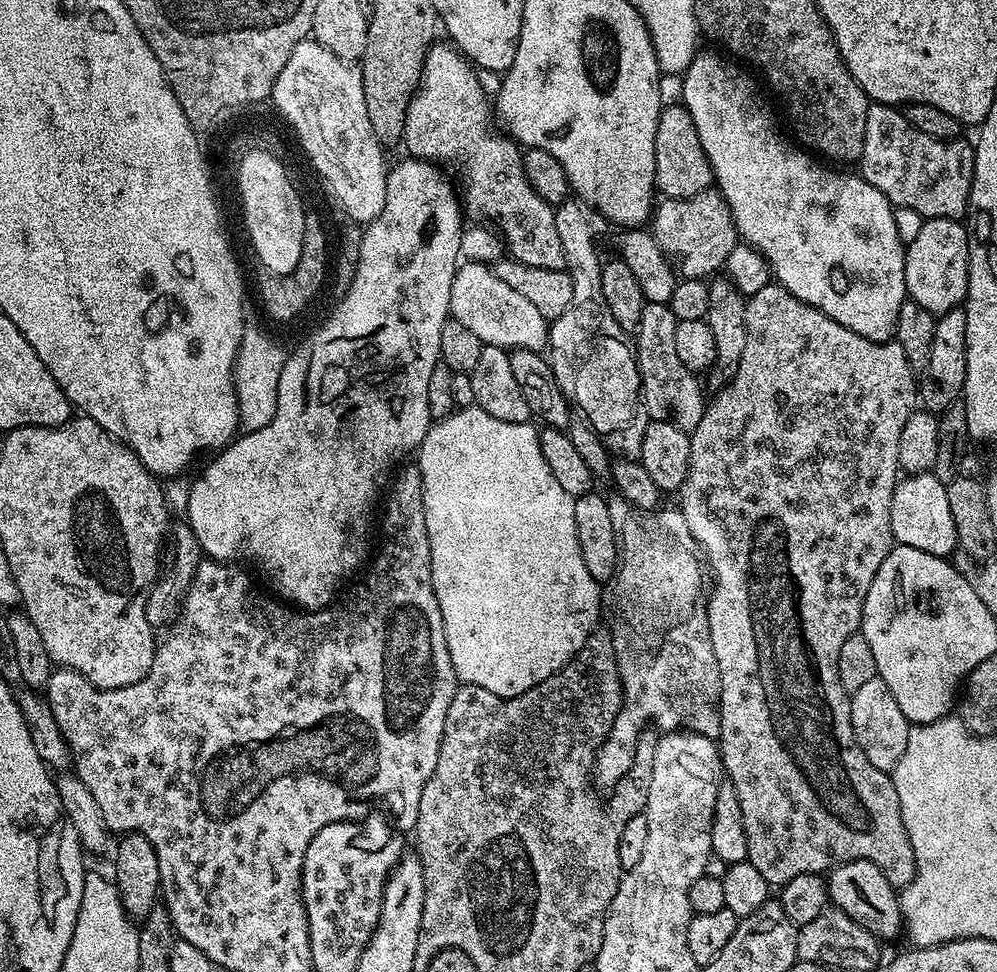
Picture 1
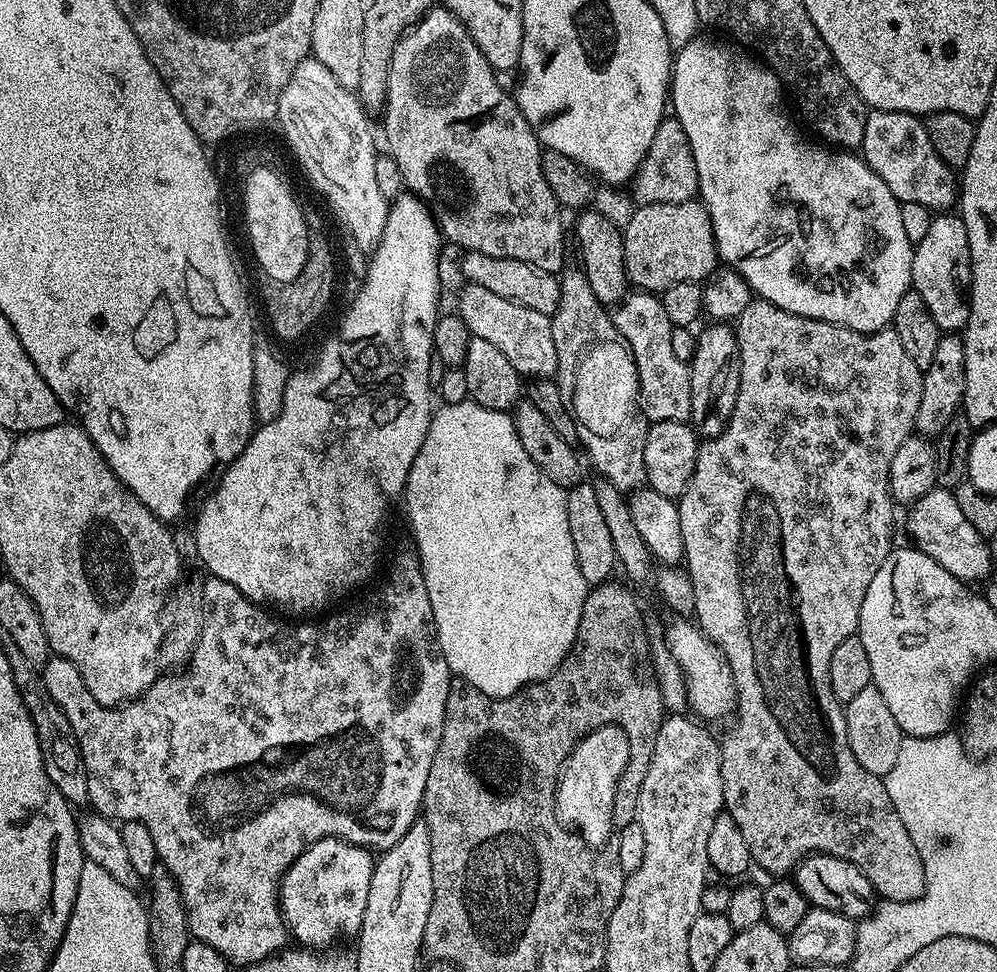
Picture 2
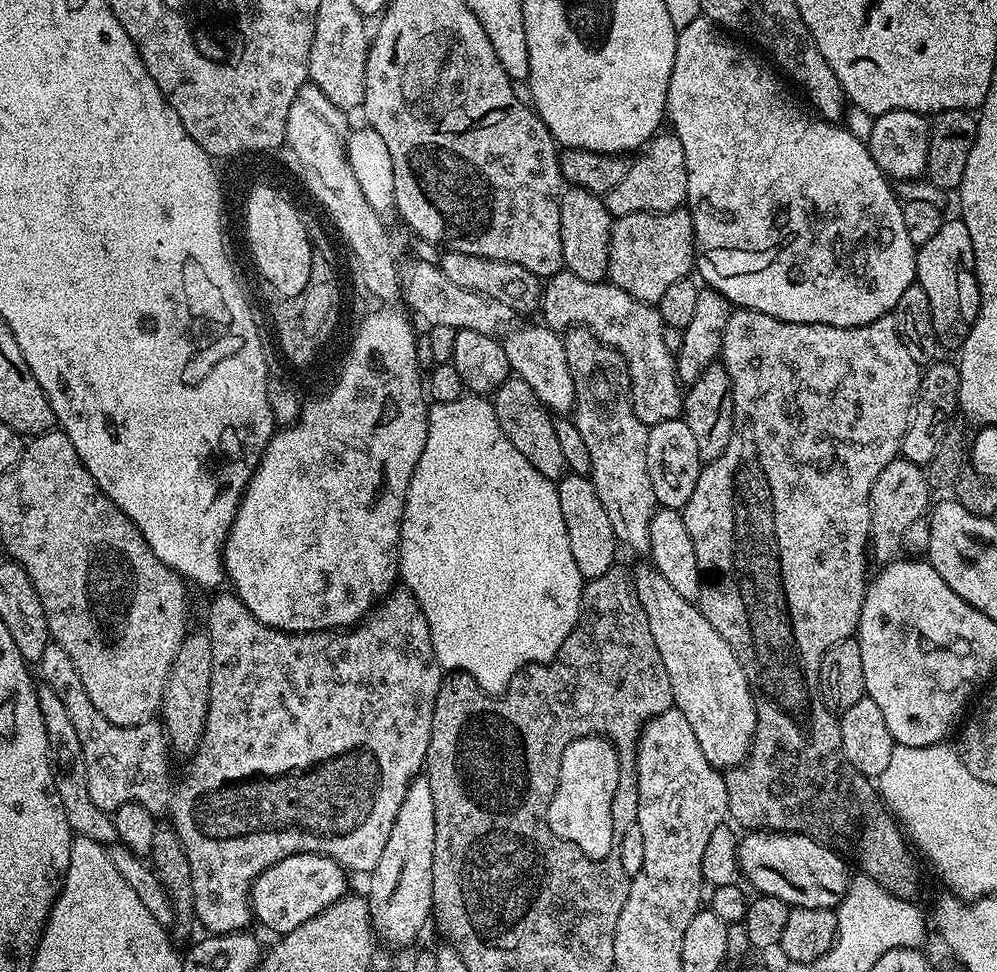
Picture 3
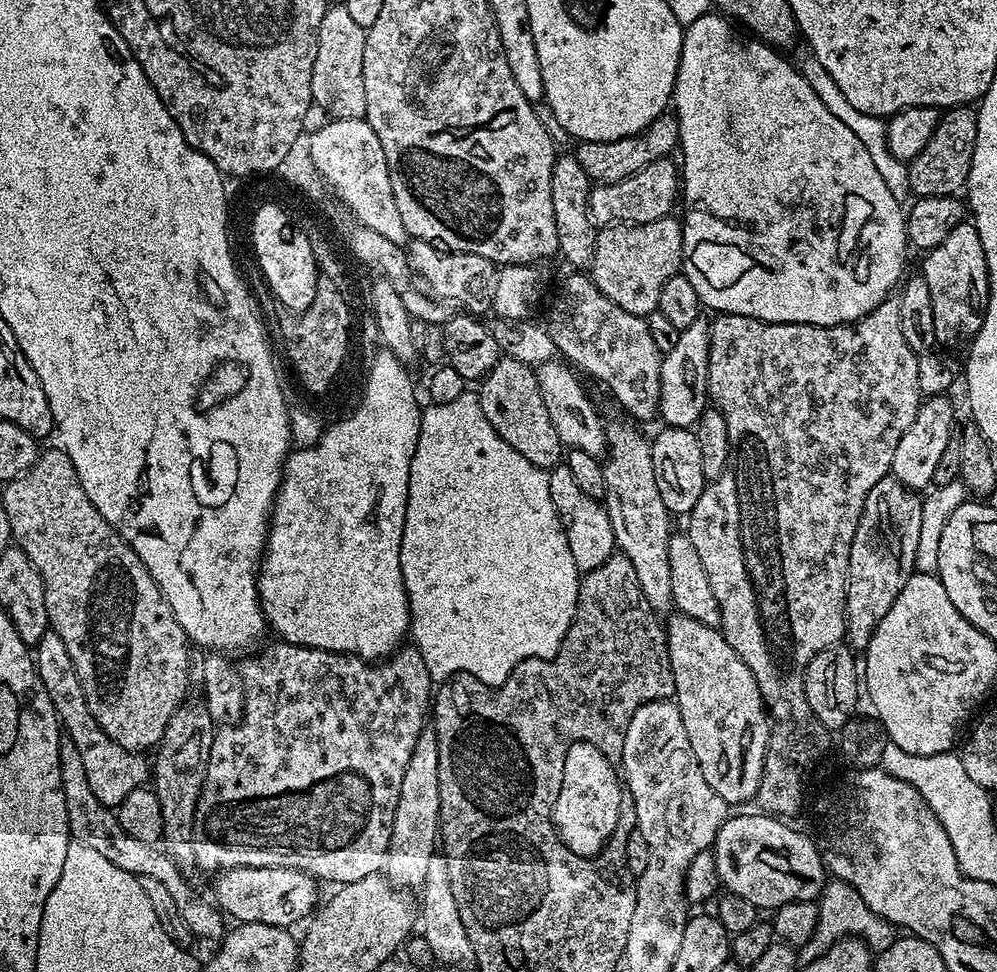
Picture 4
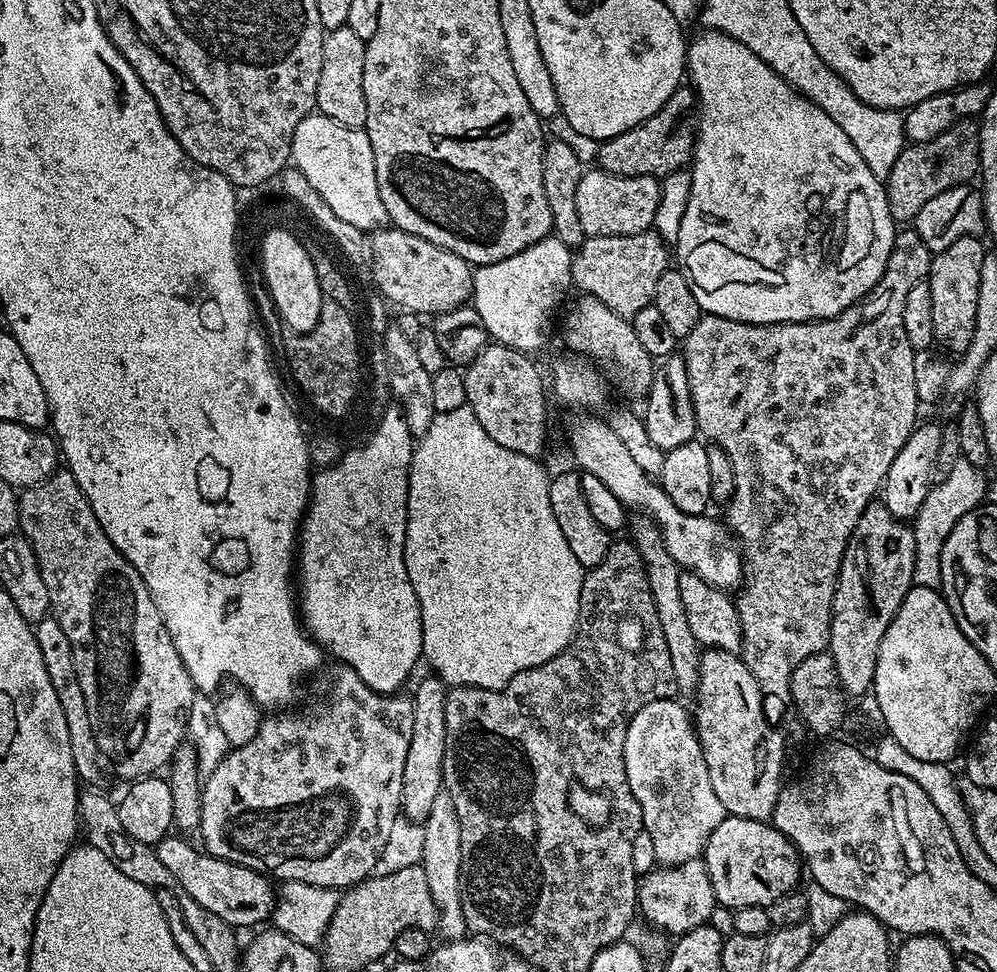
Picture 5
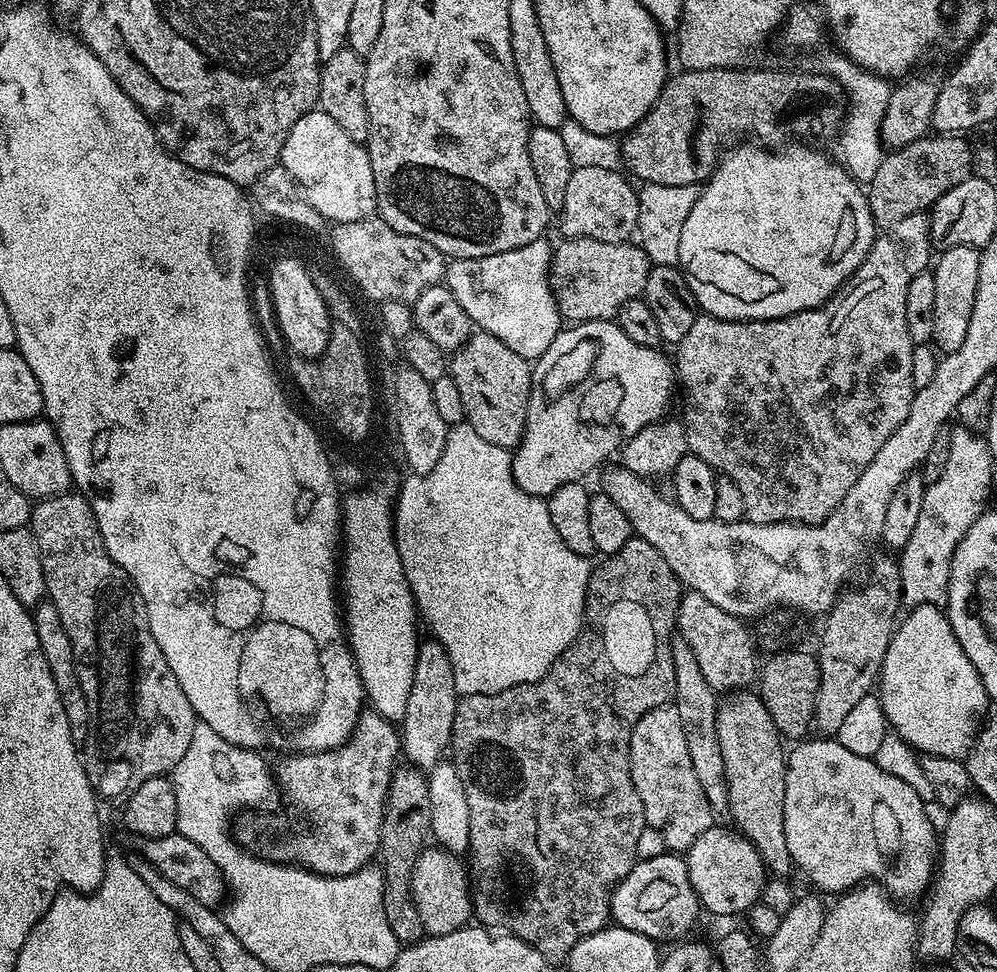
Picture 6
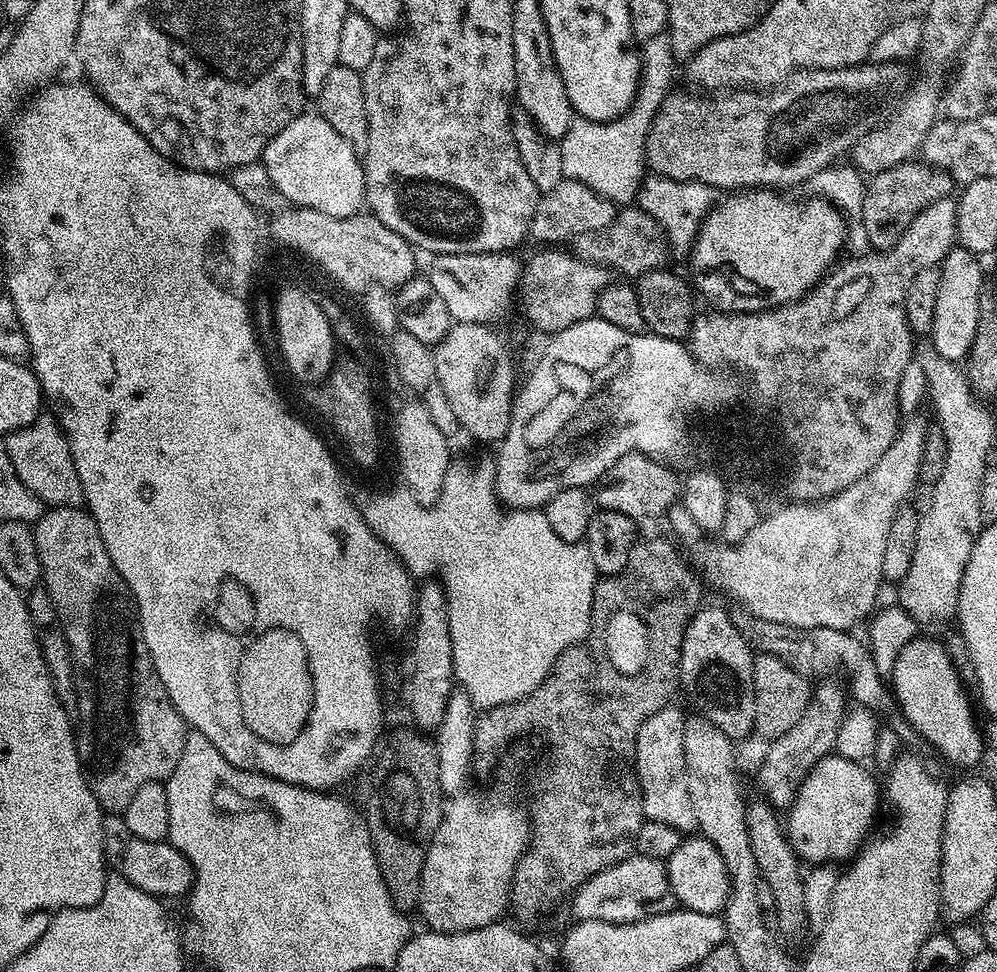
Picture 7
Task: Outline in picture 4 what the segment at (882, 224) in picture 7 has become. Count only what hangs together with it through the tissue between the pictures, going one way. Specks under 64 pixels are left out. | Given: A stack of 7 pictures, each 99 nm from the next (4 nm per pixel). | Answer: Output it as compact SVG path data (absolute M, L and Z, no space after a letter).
M971 107L947 109L936 123L930 142L908 165L911 191L917 197L956 196L965 191L974 158L974 142L978 138L976 112Z

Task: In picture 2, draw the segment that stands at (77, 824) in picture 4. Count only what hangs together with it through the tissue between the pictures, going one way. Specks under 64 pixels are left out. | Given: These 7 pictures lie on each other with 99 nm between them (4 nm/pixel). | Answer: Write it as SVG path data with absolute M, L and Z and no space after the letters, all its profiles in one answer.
M22 650L10 653L8 661L12 671L11 680L18 686L20 695L24 697L24 704L28 707L30 718L34 722L34 730L38 734L38 742L42 750L46 774L50 774L50 782L54 782L58 794L62 794L62 798L66 798L69 804L73 806L87 805L89 803L88 779L84 769L84 759L80 753L80 743L62 706L58 706L58 702L54 702L54 698L50 698L50 690L46 690L46 682L41 669L32 664L30 658L26 658L26 654L22 654Z

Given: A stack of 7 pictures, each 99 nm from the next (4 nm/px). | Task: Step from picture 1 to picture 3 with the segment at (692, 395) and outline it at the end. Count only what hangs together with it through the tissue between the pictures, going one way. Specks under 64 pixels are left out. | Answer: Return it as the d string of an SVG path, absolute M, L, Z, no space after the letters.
M562 270L547 277L542 288L540 312L543 323L553 330L569 326L589 328L610 347L616 348L628 363L630 381L630 411L646 425L681 419L684 410L684 392L676 373L676 357L666 350L665 326L659 307L636 300L626 290L611 282L586 282L578 274Z

